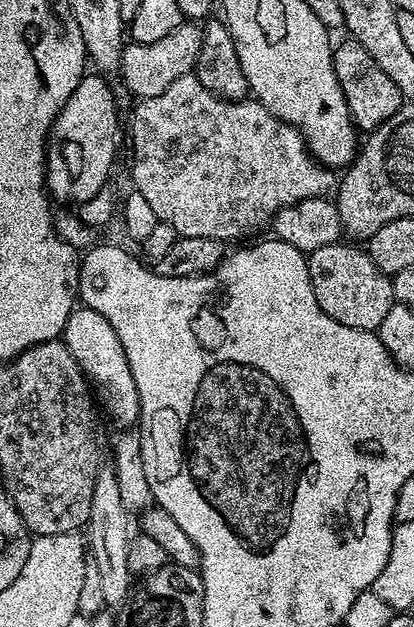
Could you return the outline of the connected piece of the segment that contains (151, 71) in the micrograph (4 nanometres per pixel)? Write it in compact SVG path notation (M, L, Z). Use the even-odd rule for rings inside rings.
M182 21L167 37L154 43L130 42L125 48L121 58L121 70L119 72L124 86L128 87L130 96L138 100L159 97L171 81L190 74L196 68L199 49L201 48L202 28L193 21Z

